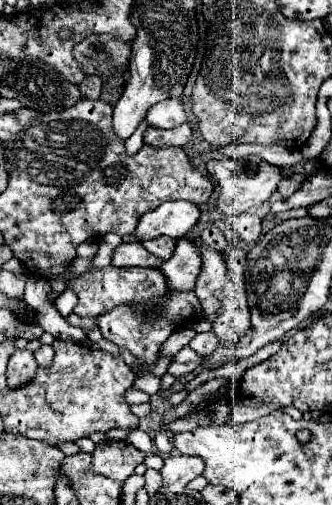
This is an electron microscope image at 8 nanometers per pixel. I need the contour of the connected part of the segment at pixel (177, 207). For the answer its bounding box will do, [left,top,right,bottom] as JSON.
[135,201,201,241]

